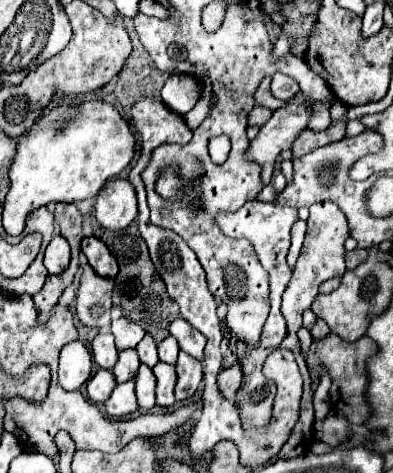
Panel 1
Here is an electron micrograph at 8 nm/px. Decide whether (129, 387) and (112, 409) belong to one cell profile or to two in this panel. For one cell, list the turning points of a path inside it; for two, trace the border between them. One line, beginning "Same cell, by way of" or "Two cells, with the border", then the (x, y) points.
Same cell, by way of (115, 411)

